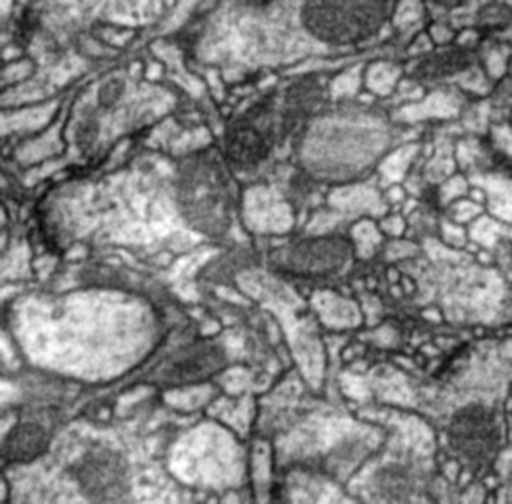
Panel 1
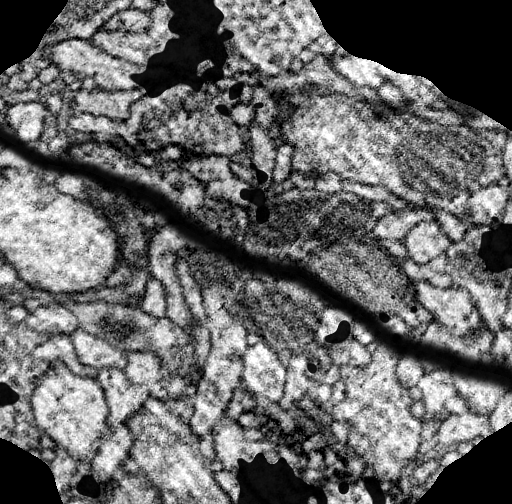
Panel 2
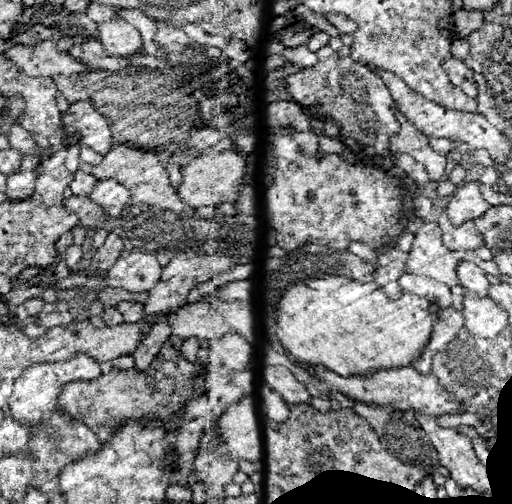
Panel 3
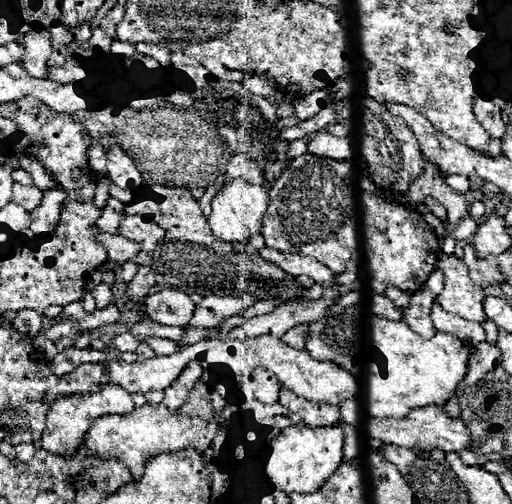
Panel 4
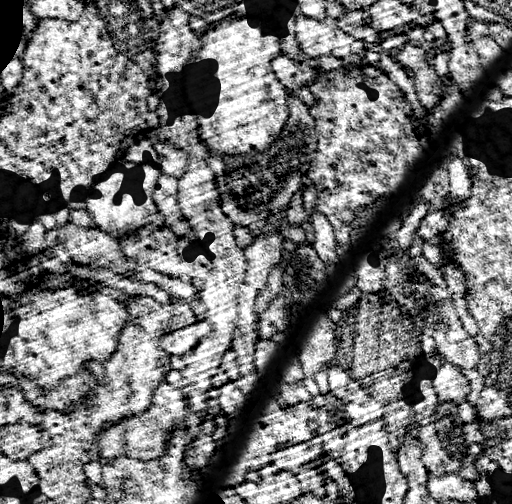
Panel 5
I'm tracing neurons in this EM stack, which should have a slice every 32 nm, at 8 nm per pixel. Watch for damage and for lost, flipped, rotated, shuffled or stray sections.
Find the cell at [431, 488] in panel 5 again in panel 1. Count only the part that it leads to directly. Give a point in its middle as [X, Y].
[496, 54]

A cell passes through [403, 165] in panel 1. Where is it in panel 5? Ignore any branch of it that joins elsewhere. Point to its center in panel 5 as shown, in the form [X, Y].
[348, 391]

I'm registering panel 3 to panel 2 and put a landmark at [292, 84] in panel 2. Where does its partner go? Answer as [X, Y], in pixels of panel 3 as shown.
[287, 1]

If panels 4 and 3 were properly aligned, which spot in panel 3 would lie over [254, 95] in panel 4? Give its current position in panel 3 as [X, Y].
[231, 60]

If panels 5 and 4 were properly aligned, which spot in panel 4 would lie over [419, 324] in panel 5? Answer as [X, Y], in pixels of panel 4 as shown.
[205, 112]

